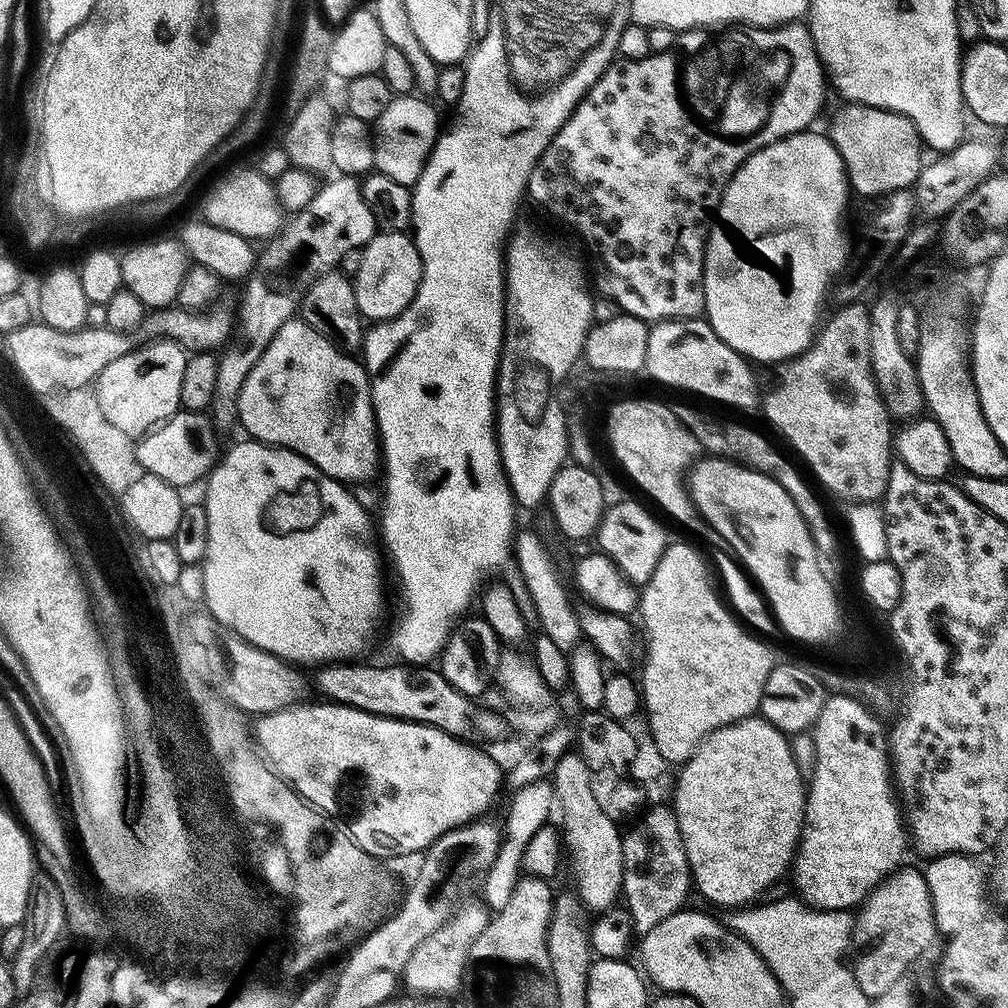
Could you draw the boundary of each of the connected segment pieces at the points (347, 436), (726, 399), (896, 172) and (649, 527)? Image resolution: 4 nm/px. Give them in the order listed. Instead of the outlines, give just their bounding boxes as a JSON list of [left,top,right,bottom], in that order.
[[236,318,381,486],[644,319,762,408],[826,103,922,198],[598,500,670,586]]

